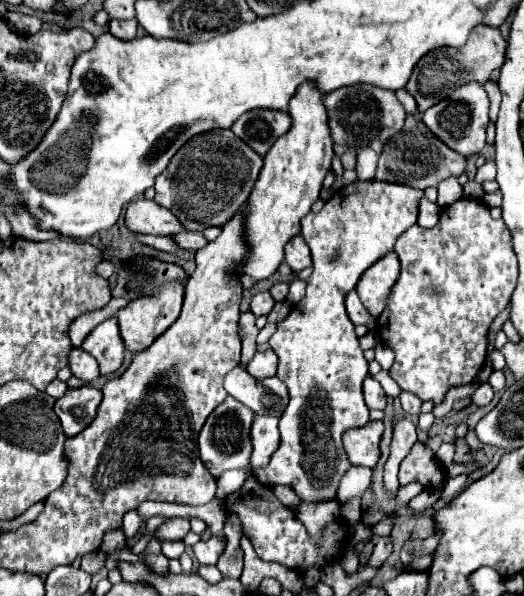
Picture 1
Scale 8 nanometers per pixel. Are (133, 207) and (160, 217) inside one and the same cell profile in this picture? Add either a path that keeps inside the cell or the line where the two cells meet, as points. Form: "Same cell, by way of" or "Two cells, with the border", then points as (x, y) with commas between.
Same cell, by way of (147, 208)

